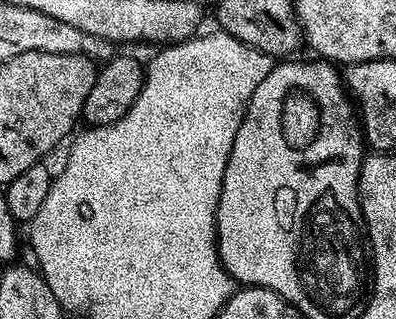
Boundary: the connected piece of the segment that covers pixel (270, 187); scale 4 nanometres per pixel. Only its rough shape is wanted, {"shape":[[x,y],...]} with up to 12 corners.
{"shape":[[325,60],[275,65],[224,168],[222,267],[294,298],[298,218],[358,202],[364,135]]}

